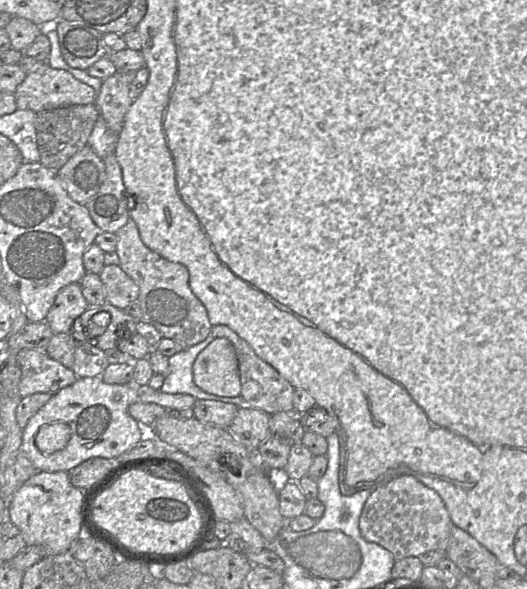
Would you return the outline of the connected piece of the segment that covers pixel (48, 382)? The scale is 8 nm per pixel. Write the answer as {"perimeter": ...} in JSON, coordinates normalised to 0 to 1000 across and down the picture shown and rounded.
{"perimeter":[[[82,593],[36,594],[30,610],[40,626],[38,676],[65,667],[101,671],[148,642],[133,625],[95,608]]]}

